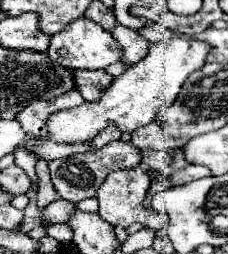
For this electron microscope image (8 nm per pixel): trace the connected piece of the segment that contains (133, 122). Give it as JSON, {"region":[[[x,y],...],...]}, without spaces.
{"region":[[[176,33],[174,39],[164,45],[164,49],[162,49],[162,43],[152,43],[148,49],[148,55],[140,63],[132,65],[124,75],[116,77],[112,81],[112,85],[104,91],[100,101],[84,103],[80,107],[54,113],[48,119],[50,139],[54,139],[58,143],[88,141],[98,131],[102,131],[108,125],[108,121],[116,123],[118,129],[128,131],[128,133],[132,133],[138,127],[148,125],[160,109],[170,107],[174,103],[174,99],[180,93],[180,87],[188,79],[188,75],[198,71],[200,67],[204,67],[204,59],[210,49],[212,47],[208,47],[208,43],[198,41],[184,33]]]}

